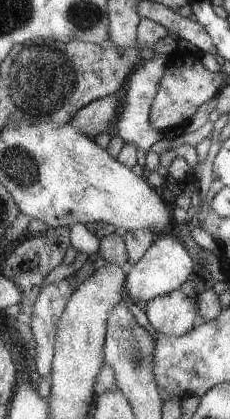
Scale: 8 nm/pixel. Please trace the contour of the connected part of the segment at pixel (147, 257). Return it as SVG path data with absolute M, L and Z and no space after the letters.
M177 234L158 236L158 239L150 246L150 249L133 266L127 268L125 290L129 295L128 301L133 301L134 303L136 299L138 301L150 301L155 297L180 289L182 282L186 281L188 276L193 273L192 267L194 267L192 255L184 247L183 242Z

